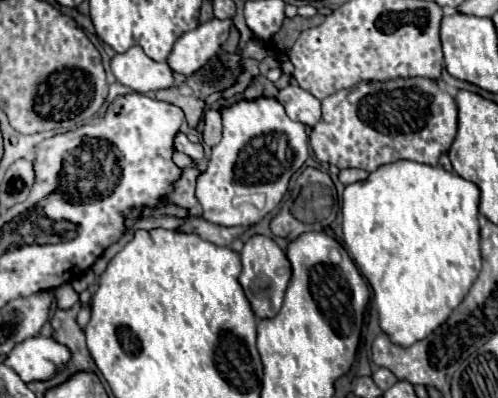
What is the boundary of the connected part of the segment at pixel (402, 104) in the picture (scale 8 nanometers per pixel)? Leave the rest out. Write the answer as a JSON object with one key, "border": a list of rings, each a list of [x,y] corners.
{"border":[[[413,77],[413,79],[391,79],[391,81],[369,81],[359,83],[351,89],[341,89],[327,99],[321,101],[323,105],[323,117],[313,127],[309,139],[315,157],[321,163],[337,165],[339,169],[365,169],[375,171],[381,165],[395,163],[401,159],[417,161],[425,165],[437,165],[439,157],[449,151],[449,147],[455,141],[459,115],[457,115],[457,103],[455,99],[443,91],[437,81],[427,77]]]}

